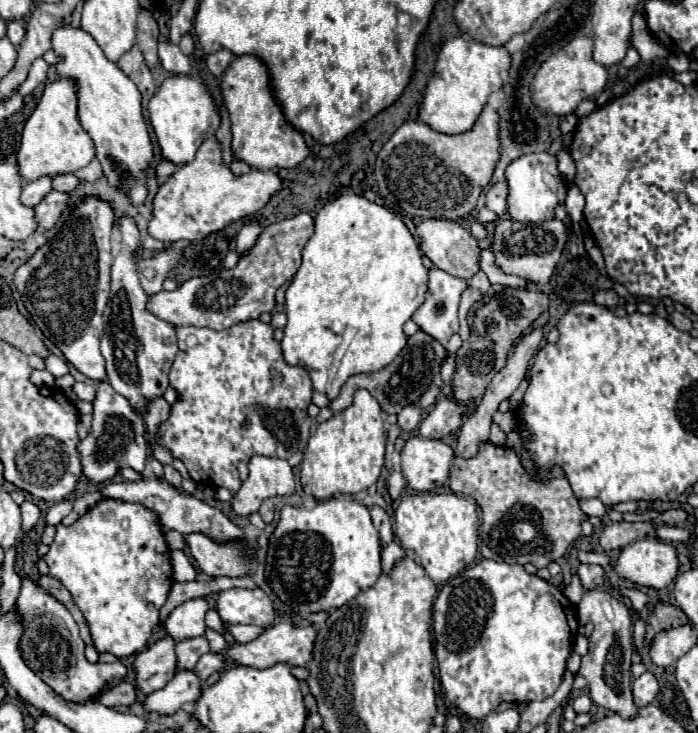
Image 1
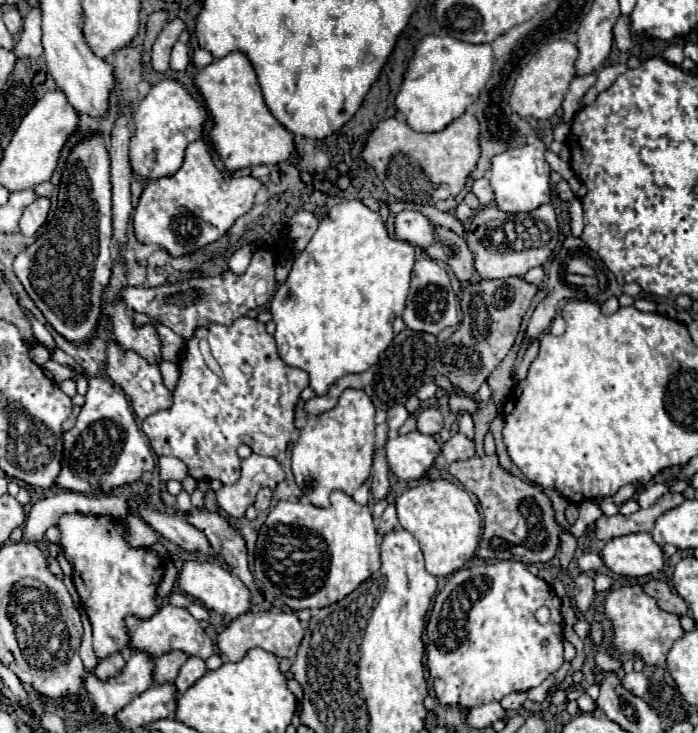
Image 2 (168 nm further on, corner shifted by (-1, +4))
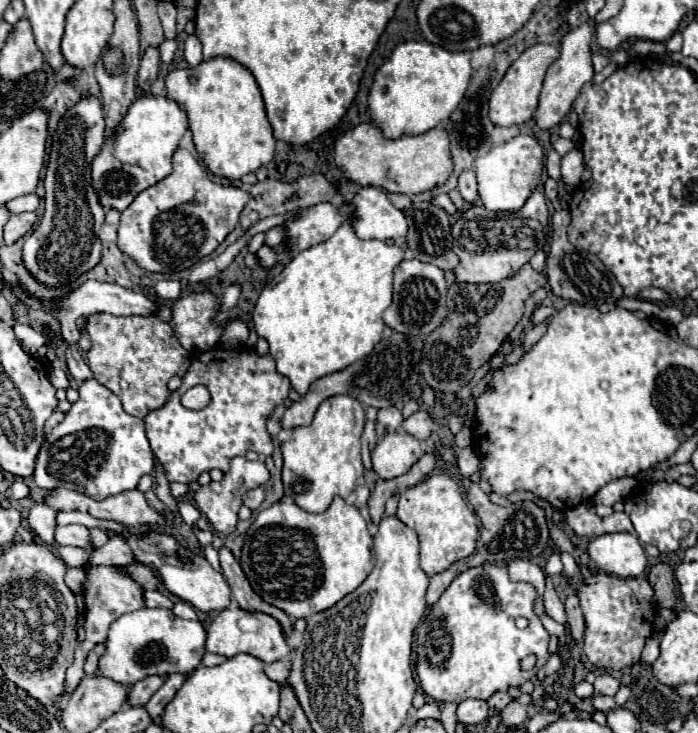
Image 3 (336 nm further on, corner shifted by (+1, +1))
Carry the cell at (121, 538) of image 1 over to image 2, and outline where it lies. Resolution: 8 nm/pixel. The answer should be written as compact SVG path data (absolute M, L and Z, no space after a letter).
M67 513L57 521L61 531L59 547L73 565L73 583L83 609L93 625L93 649L99 659L129 647L127 617L149 619L157 613L155 593L163 579L163 559L147 547L133 547L127 541L125 525L111 515Z

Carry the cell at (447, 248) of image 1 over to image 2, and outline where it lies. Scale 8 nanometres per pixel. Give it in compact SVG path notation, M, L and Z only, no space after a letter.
M401 211L395 221L395 235L417 247L431 247L437 243L435 223L419 211Z

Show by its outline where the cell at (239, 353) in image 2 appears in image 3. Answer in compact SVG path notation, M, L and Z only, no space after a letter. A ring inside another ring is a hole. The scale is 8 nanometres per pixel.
M213 348L205 354L199 354L191 362L189 370L185 372L181 388L171 392L167 402L161 408L151 410L145 416L145 430L147 430L151 450L157 458L157 462L163 466L167 480L187 484L187 482L197 482L199 474L209 472L211 468L221 468L225 472L225 470L229 470L231 458L245 456L247 450L255 450L261 456L269 456L273 452L273 442L265 430L265 422L267 422L269 414L275 410L275 406L283 404L289 390L291 390L289 380L281 378L281 374L277 374L275 362L273 362L273 358L269 358L269 354L257 356L251 350L239 352L239 350L223 350L223 348ZM197 384L203 384L209 390L211 402L203 410L189 410L181 404L181 396Z

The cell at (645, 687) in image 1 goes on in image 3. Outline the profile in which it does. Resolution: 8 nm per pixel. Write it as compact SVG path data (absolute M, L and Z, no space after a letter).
M599 674L597 676L597 680L593 682L593 694L591 694L591 698L595 698L595 696L615 696L615 692L619 690L619 680L617 678L613 678L613 676L609 676L609 674Z

